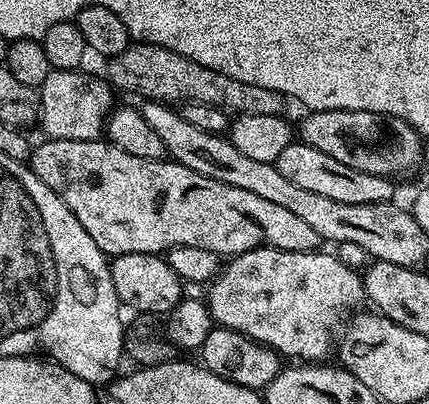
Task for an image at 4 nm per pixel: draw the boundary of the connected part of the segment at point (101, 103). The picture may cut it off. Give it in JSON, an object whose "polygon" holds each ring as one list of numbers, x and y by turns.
{"polygon":[[82,69,51,70,48,78,42,82,40,126,42,125,43,136,46,139,92,141,103,138,106,121,116,103,115,92,105,78,97,79,96,76,85,75,84,72]]}

